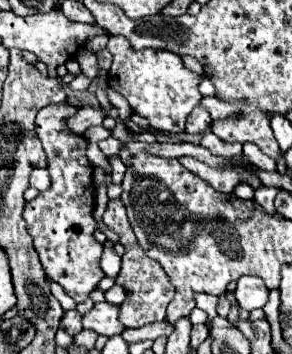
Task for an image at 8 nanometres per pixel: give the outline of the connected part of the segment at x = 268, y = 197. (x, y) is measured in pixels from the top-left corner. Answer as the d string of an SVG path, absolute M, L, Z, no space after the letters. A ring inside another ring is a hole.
M260 188L260 190L256 190L256 194L254 194L254 200L256 200L256 204L260 204L262 206L262 210L264 212L268 212L268 214L276 214L276 208L274 208L274 196L276 196L276 188Z

